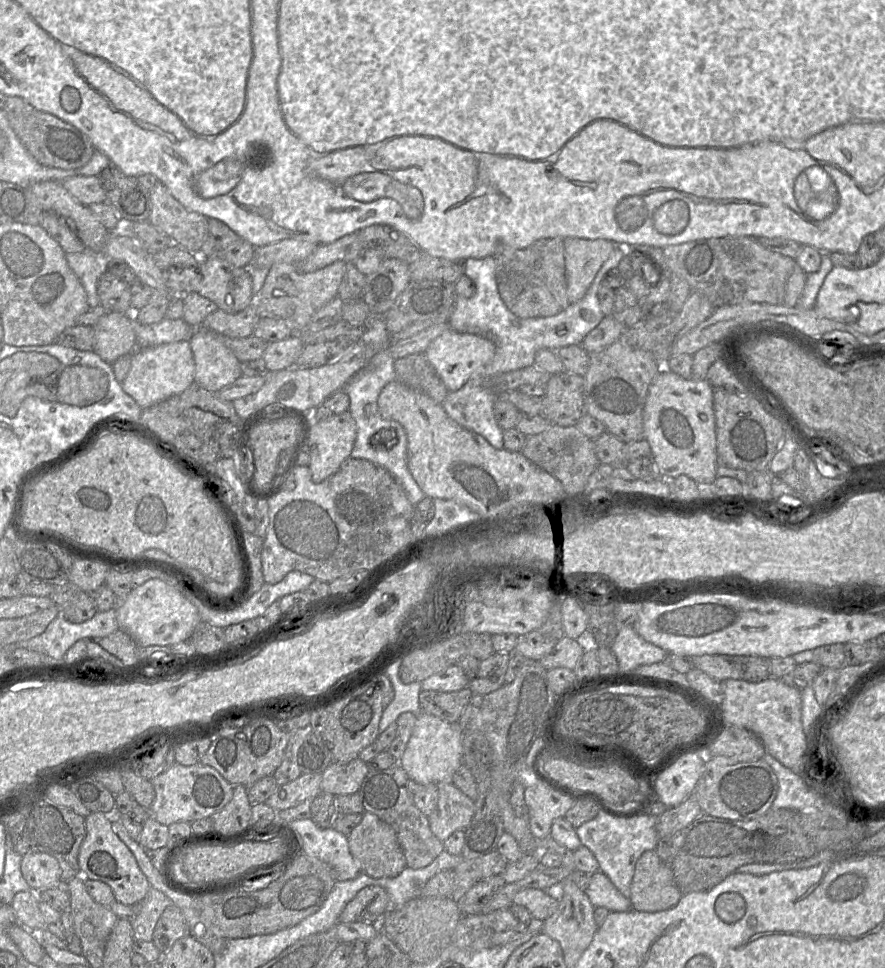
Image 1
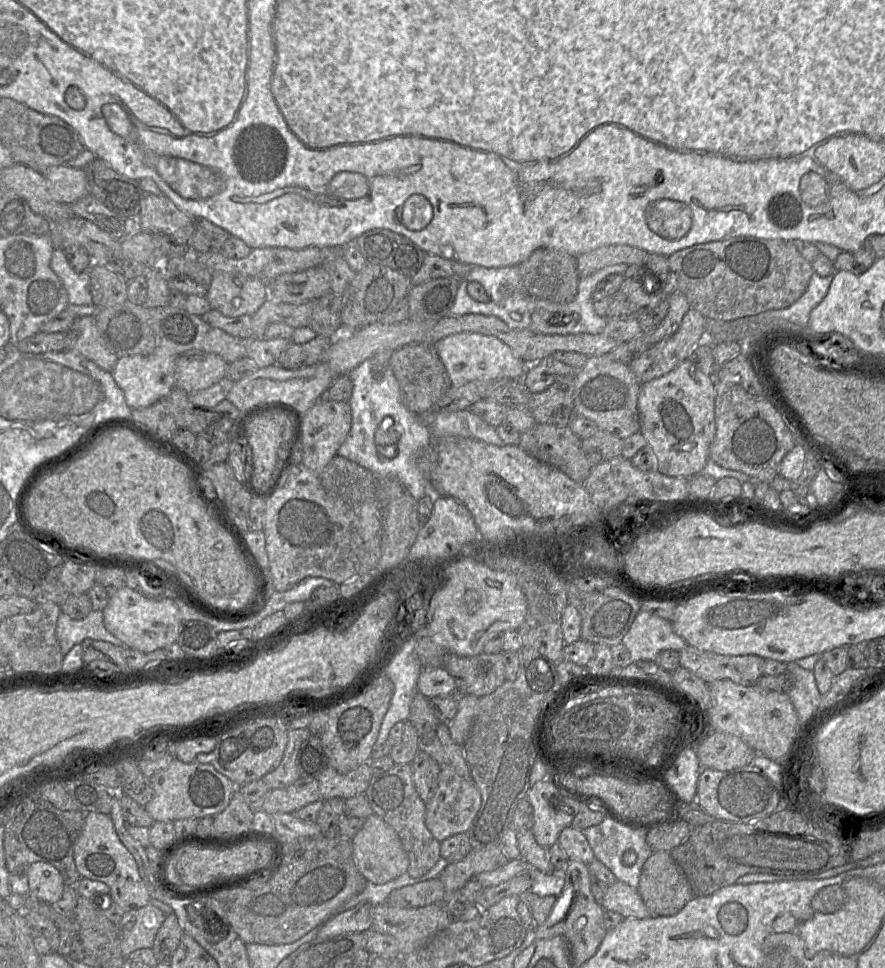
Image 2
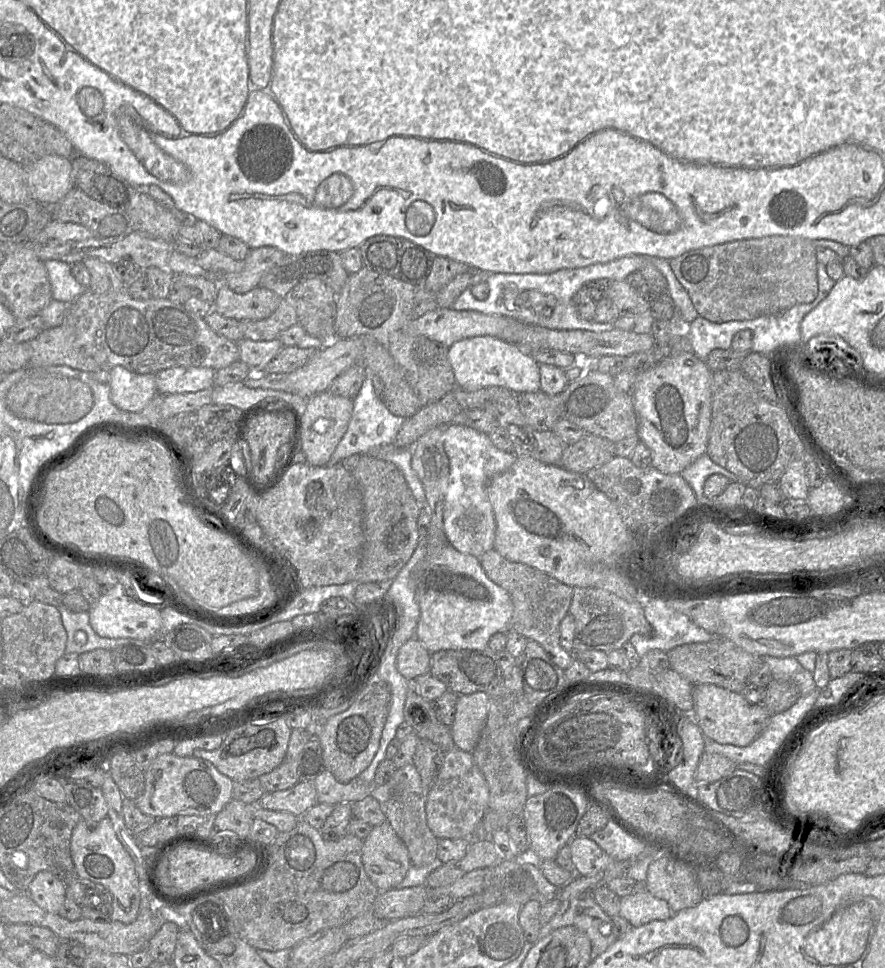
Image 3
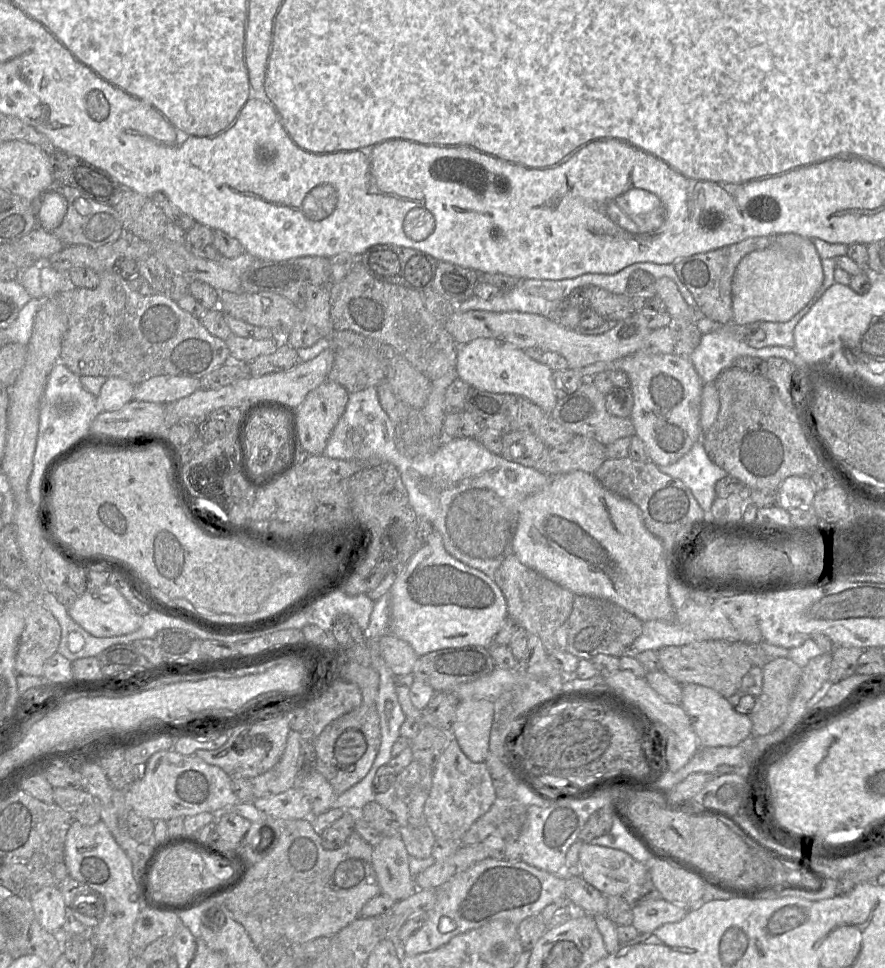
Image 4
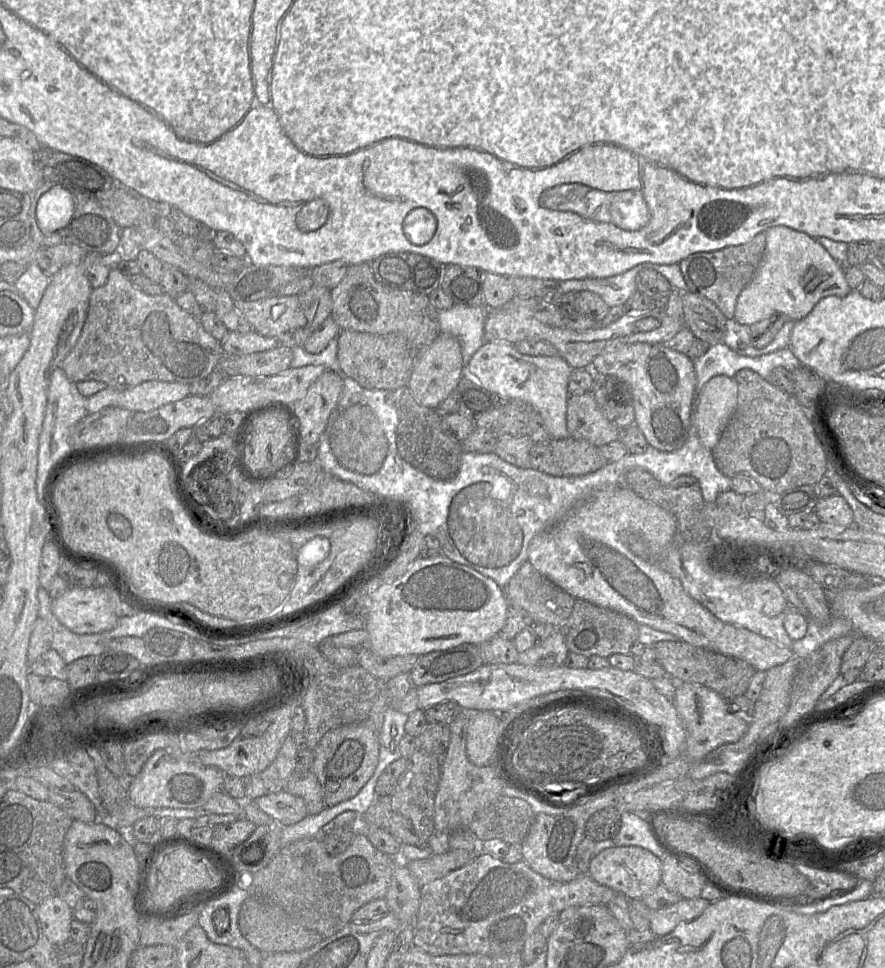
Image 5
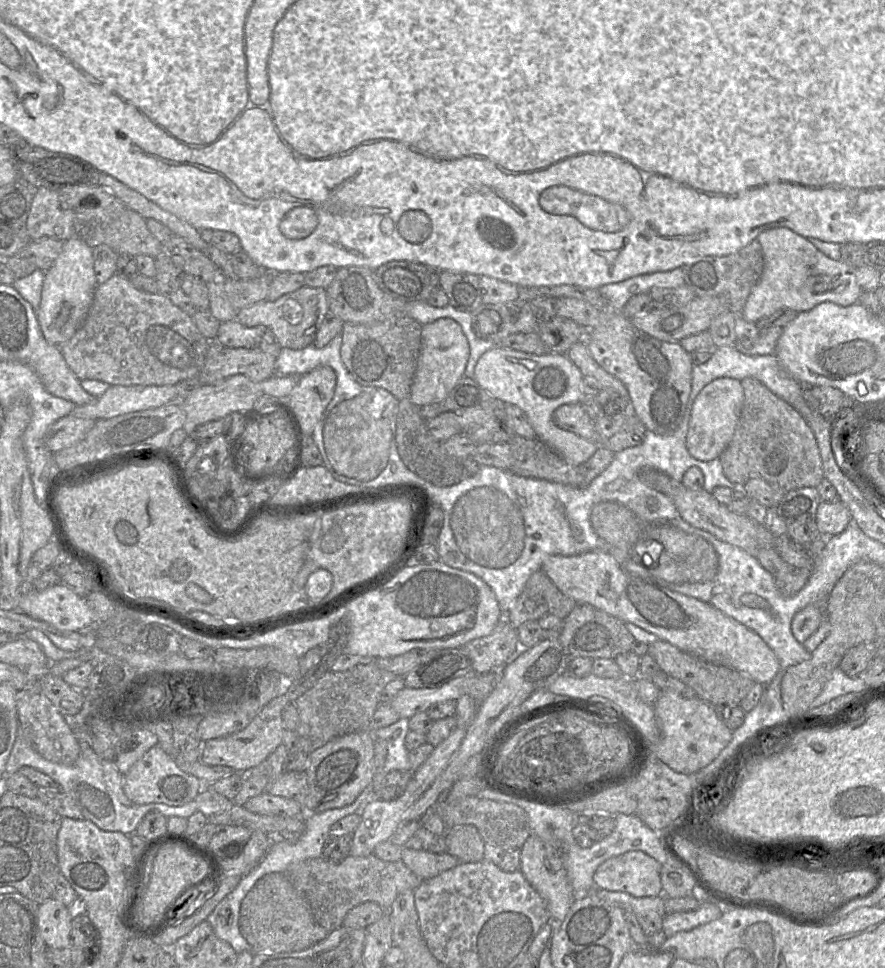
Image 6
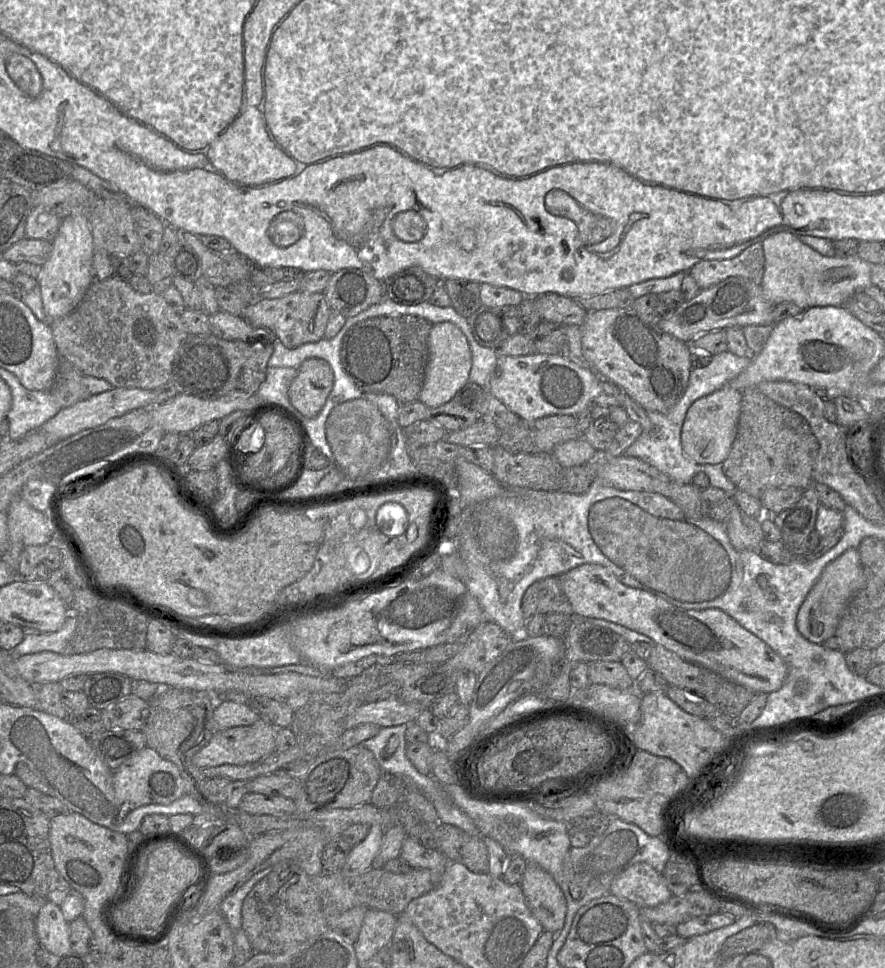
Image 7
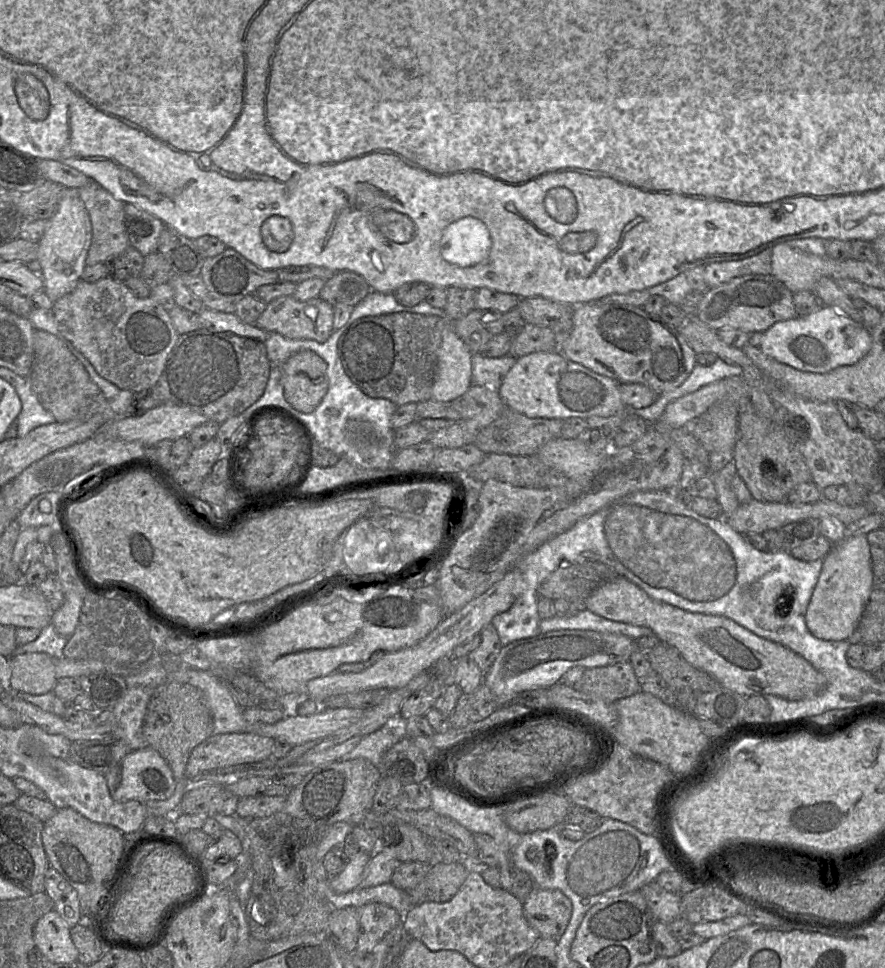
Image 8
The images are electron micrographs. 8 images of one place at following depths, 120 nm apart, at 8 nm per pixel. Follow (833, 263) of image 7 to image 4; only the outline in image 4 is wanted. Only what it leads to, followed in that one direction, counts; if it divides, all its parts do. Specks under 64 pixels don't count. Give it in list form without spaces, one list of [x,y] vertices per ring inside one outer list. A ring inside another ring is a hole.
[[[787,233],[780,235],[765,235],[772,236],[771,245],[762,250],[753,251],[747,254],[738,264],[733,280],[732,280],[732,322],[735,325],[745,326],[754,322],[787,322],[795,316],[801,309],[803,309],[815,296],[816,292],[823,283],[823,268],[821,265],[821,258],[811,239],[807,239],[797,234]]]

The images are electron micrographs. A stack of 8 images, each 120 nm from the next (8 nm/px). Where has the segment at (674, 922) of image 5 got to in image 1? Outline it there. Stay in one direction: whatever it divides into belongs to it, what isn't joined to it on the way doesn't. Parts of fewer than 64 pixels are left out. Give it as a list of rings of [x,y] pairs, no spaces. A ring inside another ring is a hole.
[[[601,871],[592,874],[585,893],[594,907],[604,907],[610,912],[626,912],[632,909],[630,899],[625,897]]]

